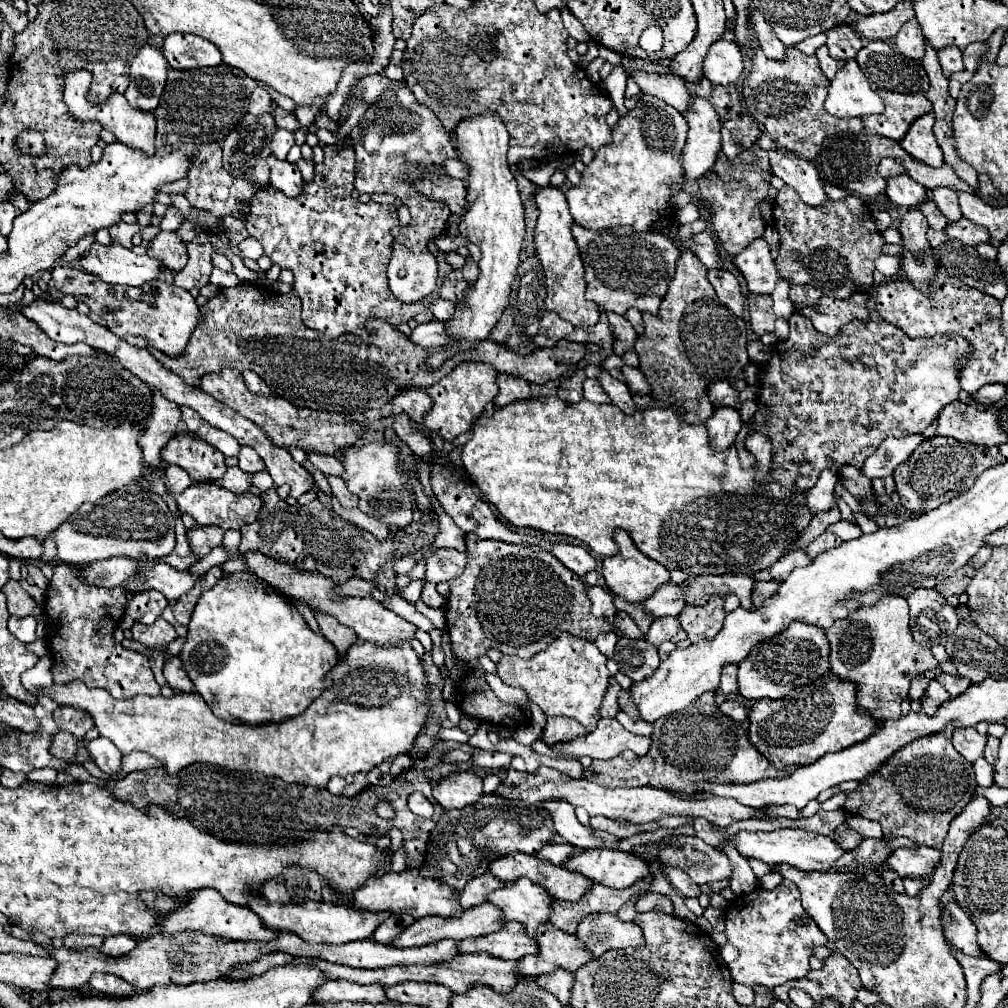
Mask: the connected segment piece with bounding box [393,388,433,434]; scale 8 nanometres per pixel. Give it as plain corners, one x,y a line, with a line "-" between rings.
407,388
405,392
401,392
401,394
397,394
393,398
393,406
397,406
399,410
403,410
405,414
409,414
409,418
415,420
425,434
429,434
429,430
423,426
423,416
433,406
433,400
429,398
429,394
425,390

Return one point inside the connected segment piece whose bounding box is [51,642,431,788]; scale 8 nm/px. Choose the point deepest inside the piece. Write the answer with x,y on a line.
378,702

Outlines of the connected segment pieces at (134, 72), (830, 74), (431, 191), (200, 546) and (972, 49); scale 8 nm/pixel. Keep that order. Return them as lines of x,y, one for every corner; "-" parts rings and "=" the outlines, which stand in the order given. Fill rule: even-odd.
145,44
131,62
125,98
133,108
155,110
167,80
167,60
155,46
=
819,46
817,52
815,52
815,56
819,58
821,70
823,70
823,74
825,74
829,80
833,80
833,78
835,78
835,72
841,68
841,64
845,64
843,60
833,60
833,58
829,56
829,52
827,52
825,46
=
429,176
429,180
421,180
415,184
415,188
419,188
419,192
423,192
429,198
441,200
449,206
451,214
461,216
465,210
465,182
463,180
455,180
455,178
433,178
=
199,526
187,534
189,534
191,552
197,558
199,558
199,550
213,550
215,546
221,546
223,540
223,530
217,526
=
981,42
969,44
969,46
963,50
963,64
965,64
965,70
975,72
975,66
977,66
979,58
985,54
985,50
987,50
987,44
981,44

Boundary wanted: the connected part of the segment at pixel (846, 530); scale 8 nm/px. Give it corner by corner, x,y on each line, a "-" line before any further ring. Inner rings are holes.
839,520
839,522
831,524
831,526
827,528
827,532
835,532
841,540
851,540
851,538
857,538
857,536
863,534
859,526
851,524
851,522
845,522
845,520

